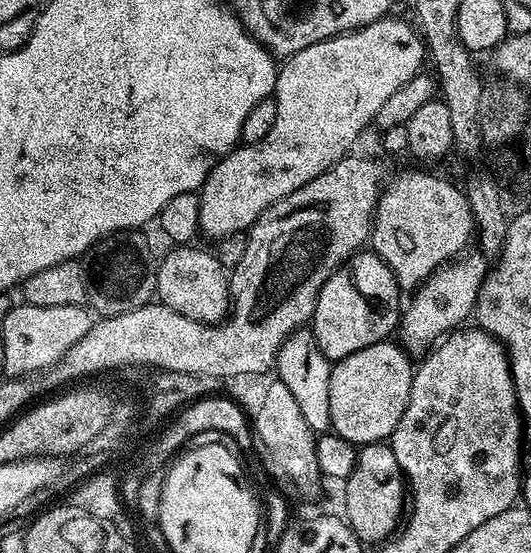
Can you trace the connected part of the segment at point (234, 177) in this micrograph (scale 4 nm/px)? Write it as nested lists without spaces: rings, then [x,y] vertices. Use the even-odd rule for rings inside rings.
[[[385,16],[379,18],[377,22],[359,26],[356,30],[347,30],[344,34],[327,38],[318,44],[310,44],[310,48],[302,48],[302,52],[291,54],[288,58],[283,59],[282,65],[276,71],[274,97],[278,116],[274,116],[274,128],[270,128],[270,132],[266,132],[266,136],[262,136],[262,140],[237,145],[236,149],[231,150],[225,158],[220,159],[198,191],[200,195],[200,234],[203,237],[219,240],[231,234],[244,234],[256,223],[258,216],[262,216],[262,212],[266,212],[266,208],[270,208],[278,200],[290,196],[290,192],[302,188],[302,184],[310,184],[310,180],[314,180],[314,176],[322,176],[322,172],[326,172],[334,164],[341,162],[343,158],[349,157],[351,150],[348,149],[359,140],[360,133],[368,125],[371,127],[375,123],[378,108],[382,108],[382,104],[386,104],[386,99],[393,92],[398,92],[398,88],[402,88],[402,84],[406,84],[406,80],[410,80],[415,74],[421,73],[423,66],[420,65],[426,62],[426,45],[421,31],[415,25],[412,27],[410,23],[392,17]]]

